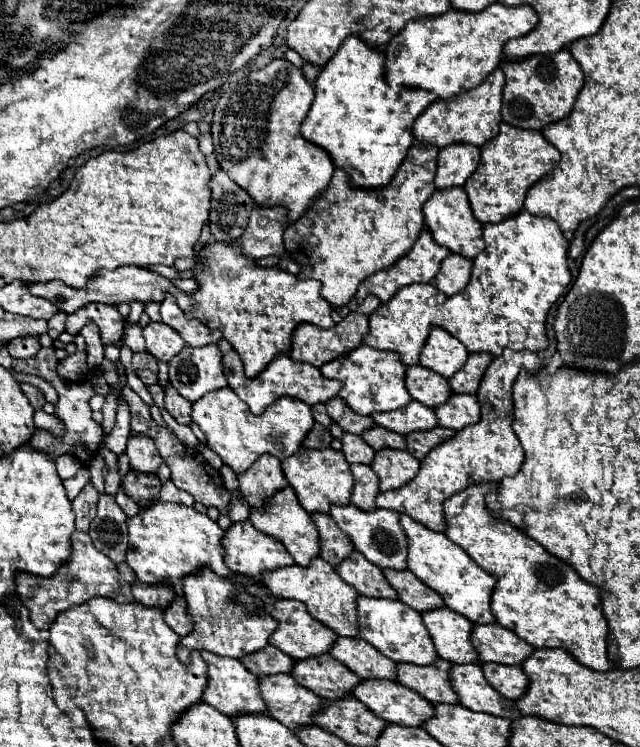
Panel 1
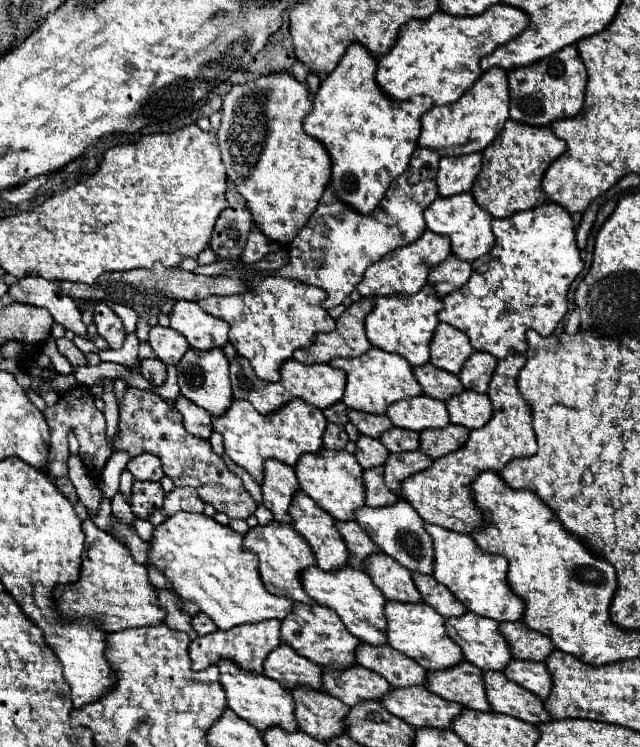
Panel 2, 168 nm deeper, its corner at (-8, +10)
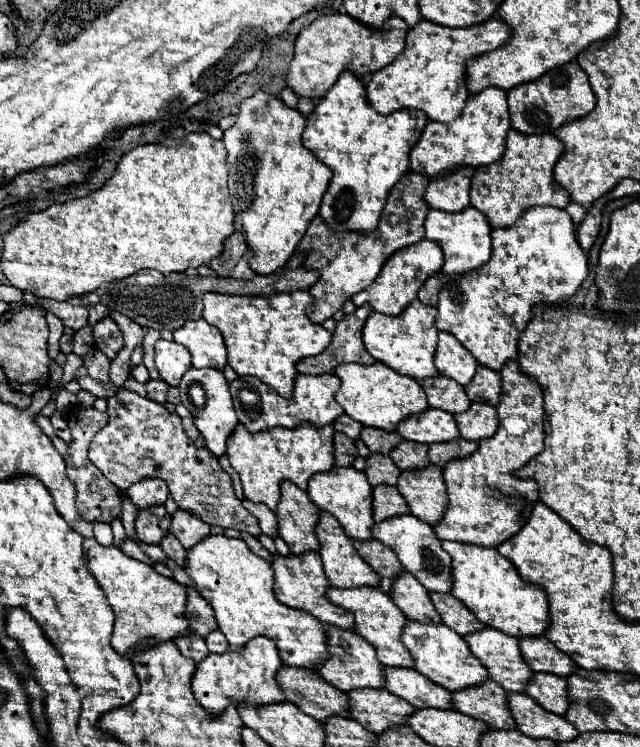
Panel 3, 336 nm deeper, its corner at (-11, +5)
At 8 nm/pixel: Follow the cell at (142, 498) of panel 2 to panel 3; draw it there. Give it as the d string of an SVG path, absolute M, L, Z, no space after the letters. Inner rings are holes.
M149 507L147 511L139 511L135 521L137 539L147 545L159 545L169 533L169 525L171 515L165 511L165 507Z

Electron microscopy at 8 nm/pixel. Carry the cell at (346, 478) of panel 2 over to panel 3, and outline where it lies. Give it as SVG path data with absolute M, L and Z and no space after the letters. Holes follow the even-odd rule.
M333 467L331 471L317 473L311 477L307 493L321 511L331 513L341 523L341 527L345 529L345 533L351 539L357 539L357 541L373 539L373 535L371 535L371 529L375 525L373 509L371 509L373 487L367 483L367 477L361 471L357 471L353 467Z

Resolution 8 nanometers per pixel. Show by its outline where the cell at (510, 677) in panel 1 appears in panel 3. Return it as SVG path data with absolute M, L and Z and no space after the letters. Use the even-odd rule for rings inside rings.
M535 673L525 693L533 697L539 705L543 705L547 711L561 717L571 705L571 699L567 695L567 681L551 673Z

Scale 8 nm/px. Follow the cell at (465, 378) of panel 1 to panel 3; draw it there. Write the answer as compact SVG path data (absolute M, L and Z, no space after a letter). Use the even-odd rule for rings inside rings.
M479 367L473 381L465 387L465 391L471 403L481 401L481 403L497 405L501 397L501 375L487 367Z

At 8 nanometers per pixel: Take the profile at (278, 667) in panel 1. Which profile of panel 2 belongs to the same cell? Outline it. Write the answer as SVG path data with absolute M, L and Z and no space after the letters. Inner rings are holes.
M280 644L268 654L264 660L264 674L278 680L284 688L292 688L296 684L306 684L316 690L322 688L322 668L314 662L308 662L308 658L294 652L288 644Z

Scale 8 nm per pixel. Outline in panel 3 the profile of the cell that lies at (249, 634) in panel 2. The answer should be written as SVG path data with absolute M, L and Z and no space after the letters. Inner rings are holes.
M255 637L247 643L247 651L227 651L223 655L207 655L193 675L193 695L195 701L209 713L221 715L229 705L271 705L283 703L285 695L277 685L277 671L281 669L279 653L275 651L275 641L267 637Z

